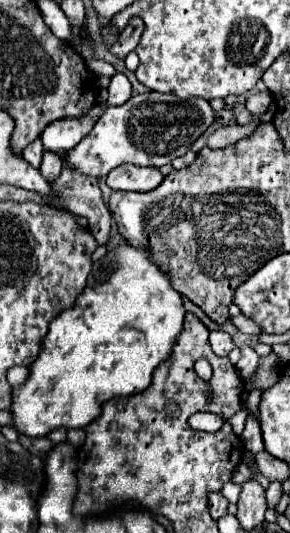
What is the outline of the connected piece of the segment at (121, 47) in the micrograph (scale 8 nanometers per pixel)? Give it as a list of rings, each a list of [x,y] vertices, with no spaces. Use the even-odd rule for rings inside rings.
[[[133,18],[133,20],[129,22],[129,26],[127,26],[127,28],[121,32],[119,40],[117,40],[117,42],[111,46],[111,54],[113,54],[115,58],[125,60],[125,56],[127,56],[129,52],[133,52],[133,50],[135,50],[135,46],[139,44],[141,32],[143,32],[141,18]]]

